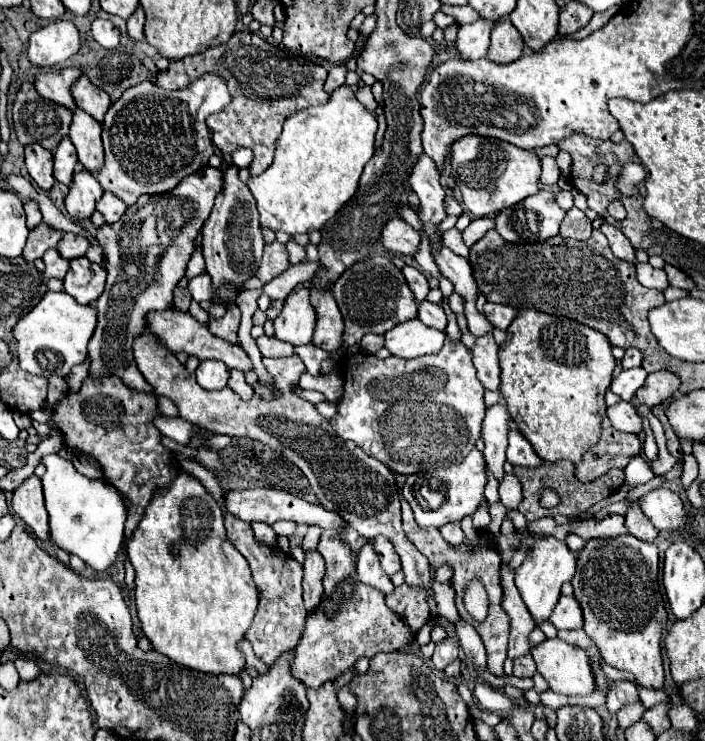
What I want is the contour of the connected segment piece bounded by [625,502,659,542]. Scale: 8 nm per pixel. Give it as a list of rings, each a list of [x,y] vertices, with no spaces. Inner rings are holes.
[[[637,502],[629,508],[625,520],[627,520],[625,526],[627,526],[629,534],[633,534],[635,538],[645,540],[645,542],[655,542],[657,540],[657,536],[659,536],[657,528],[647,520],[647,516],[641,512],[641,508],[639,508]]]

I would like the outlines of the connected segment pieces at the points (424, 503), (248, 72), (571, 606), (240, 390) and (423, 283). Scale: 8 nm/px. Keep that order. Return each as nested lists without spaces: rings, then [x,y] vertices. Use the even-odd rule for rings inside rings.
[[[471,450],[465,460],[459,464],[459,466],[451,466],[447,470],[441,470],[441,480],[437,482],[439,486],[433,484],[435,490],[439,490],[443,494],[443,502],[439,506],[431,506],[429,504],[429,498],[423,496],[423,486],[425,484],[433,484],[431,482],[431,476],[429,474],[413,474],[413,476],[407,476],[405,484],[403,484],[403,496],[405,500],[409,502],[413,514],[415,514],[415,520],[421,528],[441,528],[445,526],[447,522],[457,522],[457,520],[463,520],[463,516],[469,516],[477,510],[479,502],[483,502],[483,488],[487,484],[487,476],[485,476],[485,460],[483,460],[483,452],[479,450]]]
[[[249,30],[235,32],[229,42],[209,48],[203,54],[171,62],[167,70],[157,74],[155,84],[165,90],[183,90],[207,72],[219,72],[219,76],[223,76],[227,82],[227,90],[231,92],[231,104],[206,120],[211,130],[211,140],[223,154],[233,154],[237,148],[251,148],[255,154],[249,168],[251,176],[269,168],[285,118],[301,108],[327,102],[327,92],[323,88],[327,70],[323,66],[273,46]]]
[[[561,596],[549,622],[555,624],[559,630],[583,628],[583,612],[579,608],[579,602],[573,596]]]
[[[231,370],[231,378],[229,378],[229,388],[233,392],[237,392],[241,396],[241,400],[249,400],[253,396],[253,388],[245,382],[245,376],[237,370]]]
[[[405,266],[403,268],[403,276],[405,276],[411,292],[415,294],[417,302],[423,302],[425,296],[427,296],[427,292],[429,292],[429,282],[427,282],[425,274],[419,272],[419,270],[415,270],[415,268],[411,268],[411,266]]]

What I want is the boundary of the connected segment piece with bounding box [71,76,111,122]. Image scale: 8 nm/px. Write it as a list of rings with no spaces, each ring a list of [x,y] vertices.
[[[81,76],[73,88],[71,94],[77,102],[77,106],[87,112],[89,116],[93,116],[95,120],[103,120],[103,116],[107,114],[107,108],[111,106],[111,98],[107,92],[99,90],[95,84],[91,84],[91,80],[87,76]]]

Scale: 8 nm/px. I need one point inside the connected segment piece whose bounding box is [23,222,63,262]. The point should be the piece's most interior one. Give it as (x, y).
(42, 237)

